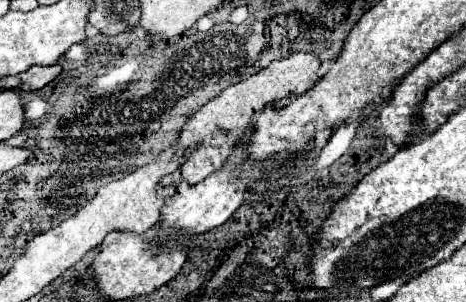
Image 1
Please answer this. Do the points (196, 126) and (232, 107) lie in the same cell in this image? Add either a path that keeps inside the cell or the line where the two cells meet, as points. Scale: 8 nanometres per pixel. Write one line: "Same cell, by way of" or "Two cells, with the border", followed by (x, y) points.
Same cell, by way of (215, 115)

